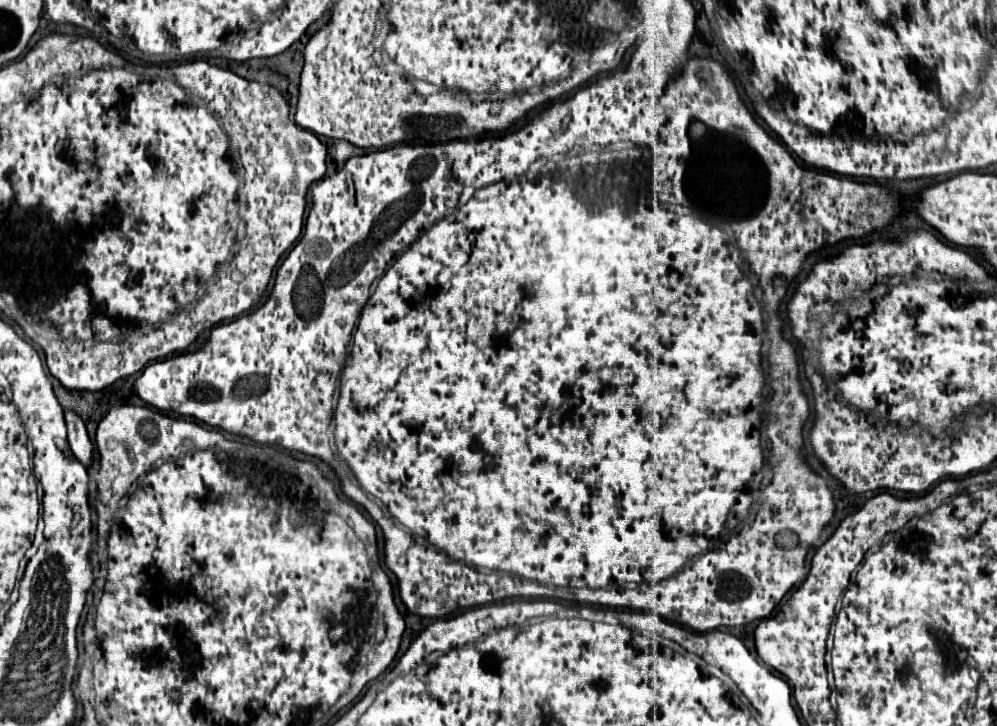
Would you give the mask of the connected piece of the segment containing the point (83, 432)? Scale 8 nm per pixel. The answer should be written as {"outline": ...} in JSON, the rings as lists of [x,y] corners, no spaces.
{"outline":[[[67,409],[65,411],[65,423],[67,423],[67,431],[69,431],[69,445],[71,445],[71,451],[73,455],[87,467],[91,463],[91,455],[93,455],[93,445],[91,445],[91,439],[87,435],[87,429],[85,429],[85,423],[83,419]]]}

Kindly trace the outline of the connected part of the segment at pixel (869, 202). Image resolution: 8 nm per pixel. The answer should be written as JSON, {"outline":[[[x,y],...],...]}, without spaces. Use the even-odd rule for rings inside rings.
{"outline":[[[669,27],[669,29],[667,29],[667,31],[663,31],[663,35],[659,35],[659,37],[657,37],[657,43],[661,43],[661,49],[659,49],[659,47],[657,47],[657,49],[649,49],[649,47],[647,47],[647,49],[643,49],[643,47],[639,47],[639,49],[637,49],[637,51],[639,51],[639,53],[637,53],[637,51],[635,51],[635,53],[633,53],[633,57],[631,57],[631,60],[630,60],[630,62],[629,62],[629,64],[628,64],[628,66],[627,66],[627,67],[626,67],[626,68],[624,68],[624,69],[618,69],[618,70],[617,70],[617,71],[616,71],[616,72],[615,72],[615,75],[609,75],[609,77],[605,77],[605,79],[601,79],[601,81],[597,81],[597,83],[593,83],[593,85],[589,85],[589,87],[585,87],[585,89],[579,89],[579,91],[577,91],[577,93],[575,93],[575,95],[573,95],[573,97],[571,97],[571,99],[567,99],[567,101],[563,101],[563,103],[561,103],[561,105],[553,105],[553,107],[549,107],[549,109],[547,109],[547,111],[545,111],[545,113],[541,113],[541,115],[539,115],[539,117],[537,117],[537,119],[533,119],[533,123],[531,123],[531,125],[525,125],[525,127],[523,127],[523,129],[519,129],[519,131],[515,131],[515,133],[509,133],[509,135],[503,135],[503,137],[489,137],[489,139],[481,139],[481,141],[451,141],[451,143],[439,143],[439,145],[427,145],[427,147],[411,147],[411,145],[397,145],[397,147],[389,147],[389,148],[385,148],[385,149],[381,149],[381,150],[377,150],[377,151],[373,151],[373,153],[367,153],[367,155],[359,155],[359,157],[351,157],[351,159],[349,159],[349,161],[347,161],[347,163],[345,163],[345,165],[343,165],[343,167],[341,167],[341,169],[339,169],[339,171],[335,171],[335,173],[331,173],[331,175],[327,175],[327,177],[323,177],[323,179],[319,179],[319,181],[317,181],[317,183],[313,183],[313,185],[311,185],[311,199],[313,199],[313,207],[311,207],[311,211],[309,211],[309,217],[307,217],[307,223],[305,223],[305,235],[303,235],[303,237],[301,237],[301,239],[299,239],[299,243],[297,243],[297,245],[295,245],[295,247],[293,247],[293,249],[291,249],[291,253],[289,253],[289,255],[287,255],[287,257],[285,257],[285,261],[283,261],[283,263],[281,263],[281,267],[279,267],[279,269],[277,269],[277,275],[275,275],[275,285],[273,285],[273,289],[271,289],[271,293],[269,293],[269,299],[267,299],[267,301],[265,301],[265,303],[263,303],[263,305],[261,305],[261,307],[259,307],[259,309],[255,309],[255,311],[251,311],[251,313],[247,313],[247,315],[241,315],[241,317],[237,317],[237,319],[233,319],[233,321],[229,321],[229,323],[221,323],[221,325],[217,325],[217,327],[215,327],[215,329],[213,329],[213,331],[211,331],[211,333],[209,333],[209,337],[207,337],[207,341],[205,341],[205,343],[203,343],[203,345],[201,345],[201,347],[199,347],[199,349],[195,349],[195,351],[189,351],[189,353],[181,353],[181,355],[175,355],[175,357],[169,357],[169,359],[165,359],[165,361],[155,361],[155,363],[151,363],[151,365],[149,365],[149,367],[145,367],[145,371],[143,371],[143,375],[141,375],[141,377],[139,377],[139,379],[137,379],[137,381],[135,381],[135,391],[137,391],[137,395],[139,395],[139,397],[141,397],[141,399],[143,399],[143,401],[145,401],[145,403],[149,403],[149,405],[153,405],[153,407],[157,407],[157,409],[161,409],[161,411],[173,411],[173,413],[179,413],[179,415],[187,415],[187,417],[195,417],[195,419],[199,419],[199,421],[203,421],[203,423],[207,423],[207,425],[211,425],[211,427],[219,427],[219,429],[223,429],[223,431],[229,431],[229,433],[235,433],[235,435],[245,435],[245,437],[249,437],[249,439],[253,439],[253,441],[259,441],[259,443],[277,443],[277,445],[281,445],[281,447],[285,447],[285,449],[287,449],[287,451],[301,451],[301,453],[307,453],[307,455],[313,455],[313,457],[319,457],[319,459],[323,459],[323,461],[327,461],[327,463],[329,463],[329,465],[331,465],[331,467],[333,467],[333,469],[335,469],[335,471],[337,471],[337,475],[339,475],[339,479],[341,479],[341,485],[343,485],[343,493],[345,493],[345,495],[347,495],[347,497],[349,497],[349,499],[353,499],[353,501],[355,501],[355,503],[359,503],[359,505],[363,505],[363,507],[365,507],[365,509],[367,509],[367,511],[369,511],[369,515],[371,515],[371,517],[373,517],[373,519],[375,519],[375,521],[377,521],[377,523],[379,523],[379,527],[381,527],[381,529],[383,529],[383,535],[385,535],[385,561],[387,561],[387,567],[389,567],[389,569],[391,569],[391,571],[393,571],[393,573],[395,573],[395,575],[397,575],[397,579],[399,579],[399,595],[401,595],[401,599],[403,599],[403,603],[405,603],[405,605],[407,605],[407,609],[409,609],[409,611],[411,611],[411,613],[415,613],[415,615],[421,615],[421,617],[443,617],[443,615],[449,615],[449,613],[453,613],[453,611],[457,611],[457,609],[459,609],[459,607],[461,607],[461,609],[469,609],[469,607],[479,607],[479,605],[485,605],[485,603],[491,603],[491,601],[501,601],[501,600],[504,600],[504,599],[507,599],[507,598],[511,598],[511,597],[524,597],[524,598],[534,598],[534,599],[535,599],[535,598],[547,598],[547,599],[553,599],[553,600],[559,600],[559,601],[560,601],[560,600],[565,600],[565,601],[574,601],[574,602],[577,602],[577,603],[580,603],[580,604],[587,604],[587,605],[603,605],[603,607],[613,607],[613,609],[629,609],[629,611],[653,611],[653,613],[657,613],[657,615],[661,615],[661,617],[663,617],[663,619],[667,619],[667,621],[679,621],[679,625],[687,625],[687,627],[691,627],[691,629],[695,629],[695,631],[713,631],[713,629],[719,629],[719,627],[733,627],[733,625],[747,625],[747,623],[751,623],[751,621],[755,621],[755,619],[765,619],[765,617],[769,617],[769,615],[771,615],[771,613],[773,613],[773,609],[775,609],[775,607],[777,607],[777,605],[779,605],[779,601],[781,601],[781,599],[783,599],[783,595],[785,595],[785,593],[787,593],[787,591],[789,591],[789,589],[791,589],[791,587],[793,587],[793,585],[795,585],[795,583],[797,583],[797,581],[799,581],[799,579],[801,579],[801,577],[803,577],[803,575],[805,575],[805,557],[807,557],[807,551],[809,551],[809,547],[813,547],[813,545],[815,545],[815,543],[817,543],[817,537],[819,537],[819,533],[821,533],[821,531],[823,531],[823,527],[825,527],[825,525],[827,525],[827,523],[829,523],[829,521],[831,521],[831,517],[833,517],[833,509],[835,509],[835,505],[833,505],[833,497],[831,497],[831,493],[829,493],[829,487],[827,487],[827,485],[825,485],[825,483],[823,483],[823,481],[821,481],[821,479],[819,479],[819,477],[817,477],[817,475],[815,475],[815,472],[813,472],[813,471],[812,471],[812,469],[811,469],[811,468],[810,468],[810,467],[809,467],[809,466],[808,466],[808,465],[807,465],[807,464],[806,464],[806,462],[805,462],[805,461],[804,461],[804,460],[803,460],[803,457],[802,457],[802,447],[803,447],[803,443],[804,443],[804,440],[803,440],[803,437],[802,437],[802,427],[803,427],[803,426],[802,426],[802,425],[803,425],[803,424],[804,424],[804,423],[805,423],[805,422],[806,422],[806,420],[807,420],[807,419],[805,419],[805,415],[803,415],[803,421],[801,421],[801,423],[799,423],[799,421],[797,421],[797,423],[795,423],[795,429],[799,429],[799,427],[801,427],[801,439],[799,439],[799,437],[797,437],[797,433],[795,433],[795,443],[793,443],[793,441],[789,441],[789,443],[787,443],[787,445],[781,445],[781,415],[785,415],[785,383],[779,383],[779,385],[777,385],[777,387],[771,387],[771,393],[769,393],[769,399],[768,399],[768,398],[767,398],[767,396],[766,396],[766,393],[765,393],[765,392],[766,392],[766,391],[764,391],[764,390],[765,390],[765,389],[766,389],[766,374],[765,374],[765,370],[764,370],[764,366],[763,366],[763,362],[762,362],[762,359],[761,359],[761,348],[762,348],[762,345],[763,345],[763,338],[764,338],[764,328],[765,328],[765,326],[764,326],[764,319],[763,319],[763,315],[761,315],[761,303],[759,303],[759,301],[757,301],[757,299],[755,299],[755,295],[753,295],[753,285],[751,285],[751,281],[749,281],[749,279],[747,279],[747,277],[745,277],[745,275],[743,275],[743,273],[741,273],[741,263],[743,263],[743,259],[745,259],[745,260],[746,260],[746,261],[747,261],[747,263],[749,263],[749,268],[750,268],[750,272],[751,272],[751,276],[752,276],[752,278],[753,278],[753,279],[754,279],[754,282],[755,282],[755,283],[756,283],[756,284],[758,284],[758,285],[760,285],[760,287],[761,287],[761,289],[763,289],[763,293],[765,293],[765,295],[763,295],[763,302],[764,302],[764,303],[763,303],[763,305],[764,305],[764,307],[763,307],[763,311],[764,311],[764,313],[765,313],[765,323],[766,323],[766,332],[767,332],[767,334],[768,334],[768,337],[773,337],[773,335],[781,335],[781,336],[782,336],[782,327],[783,327],[783,320],[782,320],[782,319],[781,319],[781,318],[780,318],[780,316],[779,316],[779,311],[778,311],[778,308],[777,308],[777,307],[779,307],[779,305],[778,305],[778,304],[779,304],[779,303],[780,303],[780,301],[781,301],[781,297],[780,297],[780,294],[778,294],[778,293],[777,293],[777,292],[775,292],[775,291],[774,291],[774,288],[776,288],[776,287],[779,287],[779,288],[787,288],[787,284],[788,284],[788,283],[787,283],[787,282],[788,282],[788,281],[789,281],[789,280],[790,280],[790,279],[793,279],[793,277],[795,277],[795,275],[797,275],[797,273],[799,273],[799,269],[801,269],[801,263],[803,263],[803,261],[805,261],[805,257],[807,257],[807,255],[809,255],[809,253],[811,253],[811,251],[817,251],[817,249],[821,249],[821,247],[823,247],[823,245],[827,245],[827,243],[839,243],[839,241],[843,241],[843,239],[849,239],[849,237],[861,237],[861,235],[867,235],[867,233],[871,233],[871,231],[875,231],[875,229],[881,229],[881,227],[885,227],[885,225],[887,225],[887,223],[891,223],[891,219],[893,219],[893,217],[895,217],[895,213],[897,213],[897,211],[899,211],[899,199],[897,199],[897,195],[893,195],[893,193],[891,193],[891,191],[885,191],[885,189],[881,189],[881,187],[877,187],[877,185],[861,185],[861,183],[855,183],[855,181],[851,181],[851,179],[845,179],[845,177],[843,177],[843,179],[841,179],[841,177],[837,177],[837,175],[829,175],[829,173],[821,173],[821,171],[817,171],[817,169],[803,169],[803,167],[799,167],[799,165],[797,165],[797,161],[795,161],[795,159],[793,159],[793,157],[791,157],[791,153],[789,153],[789,151],[787,151],[787,149],[785,149],[785,147],[783,147],[783,145],[781,145],[781,143],[779,143],[779,141],[775,141],[775,139],[773,139],[773,137],[769,137],[769,135],[767,135],[767,131],[765,131],[765,129],[763,129],[763,127],[761,127],[761,125],[757,125],[757,123],[755,123],[755,119],[753,119],[753,115],[751,115],[751,113],[749,113],[749,109],[747,109],[747,107],[745,107],[745,103],[743,103],[743,101],[741,101],[741,97],[739,97],[739,93],[737,93],[737,89],[735,89],[735,83],[733,83],[733,81],[731,81],[731,77],[729,77],[729,73],[727,73],[727,71],[725,71],[725,67],[723,67],[723,65],[719,65],[719,63],[717,63],[717,61],[711,61],[711,59],[697,59],[697,57],[693,57],[693,59],[689,59],[689,53],[687,53],[687,49],[689,49],[689,43],[691,43],[691,39],[693,39],[693,33],[695,33],[695,27]],[[649,146],[650,146],[650,153],[651,153],[651,155],[650,155],[650,159],[649,159],[649,160],[652,160],[652,161],[649,161],[649,163],[648,163],[648,168],[650,168],[650,169],[649,169],[649,171],[633,171],[633,161],[636,161],[636,160],[639,160],[639,159],[640,159],[640,158],[641,158],[641,156],[642,156],[642,150],[643,150],[643,151],[645,151],[645,150],[644,150],[644,149],[643,149],[643,148],[645,148],[645,149],[646,149],[646,147],[649,147]],[[607,171],[613,171],[613,181],[615,181],[615,183],[629,183],[629,181],[631,181],[631,185],[625,185],[625,191],[623,191],[623,185],[621,185],[621,187],[613,187],[613,185],[615,185],[615,183],[613,183],[613,181],[609,181],[609,173],[607,173]],[[643,181],[648,181],[648,187],[649,187],[649,193],[651,193],[651,195],[657,195],[657,197],[659,197],[659,201],[661,201],[661,203],[665,203],[665,205],[681,205],[681,207],[689,207],[689,209],[691,209],[691,211],[693,211],[693,213],[695,213],[695,207],[709,207],[709,215],[717,215],[717,225],[719,225],[719,227],[731,227],[731,229],[733,229],[733,235],[735,235],[735,239],[737,239],[737,245],[739,245],[739,251],[741,251],[741,253],[739,253],[739,251],[737,251],[737,249],[735,249],[735,247],[733,247],[733,245],[729,245],[729,239],[727,239],[727,235],[725,235],[725,233],[723,233],[723,231],[721,231],[721,229],[717,229],[717,227],[711,227],[711,225],[707,225],[707,223],[703,223],[703,221],[699,221],[699,219],[695,219],[695,217],[691,217],[691,215],[683,215],[683,217],[679,217],[679,215],[675,215],[675,213],[673,213],[673,211],[665,211],[665,209],[661,209],[661,207],[657,207],[657,219],[651,219],[651,217],[645,217],[645,212],[646,212],[646,211],[641,211],[641,209],[633,209],[633,207],[637,207],[637,205],[645,205],[645,207],[649,207],[649,201],[647,201],[647,199],[645,199],[645,191],[643,191],[643,189],[639,189],[639,187],[645,187],[645,185],[643,185]],[[465,187],[475,187],[475,193],[473,193],[473,197],[471,197],[471,199],[469,199],[469,201],[467,201],[467,203],[465,203],[465,205],[463,205],[463,207],[461,207],[461,209],[459,209],[459,211],[457,211],[457,209],[455,209],[455,207],[457,207],[457,205],[459,205],[459,199],[461,199],[461,195],[463,195],[463,191],[465,191]],[[379,277],[381,277],[381,279],[379,279],[379,285],[377,285],[377,289],[375,289],[375,293],[373,293],[373,297],[371,297],[371,301],[369,301],[369,305],[367,305],[367,307],[365,307],[365,304],[366,304],[366,303],[367,303],[367,301],[368,301],[368,299],[369,299],[369,288],[370,288],[370,286],[371,286],[371,283],[373,283],[373,279],[377,279],[377,278],[379,278]],[[361,307],[365,307],[365,309],[363,309],[363,317],[361,317],[361,323],[359,323],[359,327],[357,327],[357,333],[355,333],[355,339],[353,339],[353,353],[351,353],[351,357],[349,357],[349,359],[347,359],[347,357],[348,357],[348,356],[349,356],[349,354],[350,354],[350,352],[349,352],[349,353],[348,353],[348,355],[347,355],[347,345],[349,345],[349,339],[351,339],[351,333],[353,333],[353,327],[355,327],[355,321],[357,321],[357,315],[359,315],[359,313],[361,313]],[[289,325],[293,325],[293,327],[295,327],[295,329],[293,329],[293,331],[289,331]],[[766,402],[767,402],[767,407],[765,407],[765,425],[767,425],[767,427],[765,427],[765,443],[767,443],[767,451],[769,451],[769,452],[768,452],[768,454],[771,454],[771,455],[770,455],[770,456],[769,456],[769,457],[768,457],[768,458],[767,458],[767,461],[768,461],[768,463],[769,463],[769,465],[770,465],[770,466],[771,466],[771,469],[772,469],[772,471],[773,471],[773,473],[774,473],[774,480],[773,480],[773,481],[772,481],[772,482],[771,482],[771,483],[769,483],[769,485],[767,485],[767,487],[765,487],[765,489],[761,489],[761,491],[759,491],[759,493],[757,493],[757,505],[753,505],[753,501],[755,501],[755,489],[757,489],[757,485],[759,485],[759,483],[761,483],[761,467],[763,467],[763,455],[761,455],[761,443],[759,443],[759,431],[761,431],[761,423],[763,423],[763,413],[764,413],[764,412],[763,412],[763,411],[762,411],[762,410],[761,410],[761,406],[762,406],[762,405],[764,405],[764,404],[765,404],[765,403],[766,403]],[[783,531],[791,531],[791,533],[795,533],[795,535],[797,535],[797,545],[793,545],[793,547],[783,547],[783,545],[779,545],[779,543],[777,543],[777,537],[775,537],[775,535],[779,535],[779,533],[783,533]]]}

